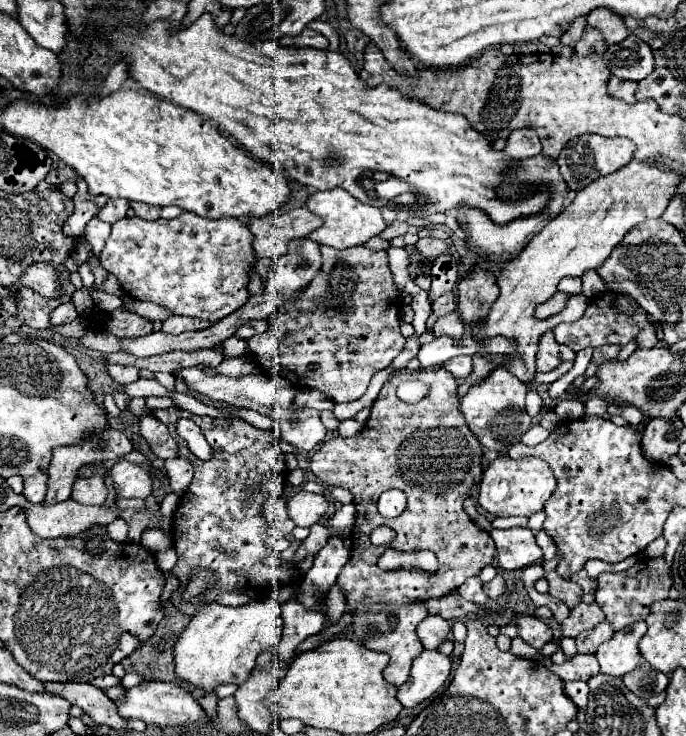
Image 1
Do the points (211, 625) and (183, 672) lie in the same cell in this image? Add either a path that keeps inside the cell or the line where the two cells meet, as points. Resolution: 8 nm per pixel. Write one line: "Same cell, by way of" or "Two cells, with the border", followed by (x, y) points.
Same cell, by way of (203, 652)

